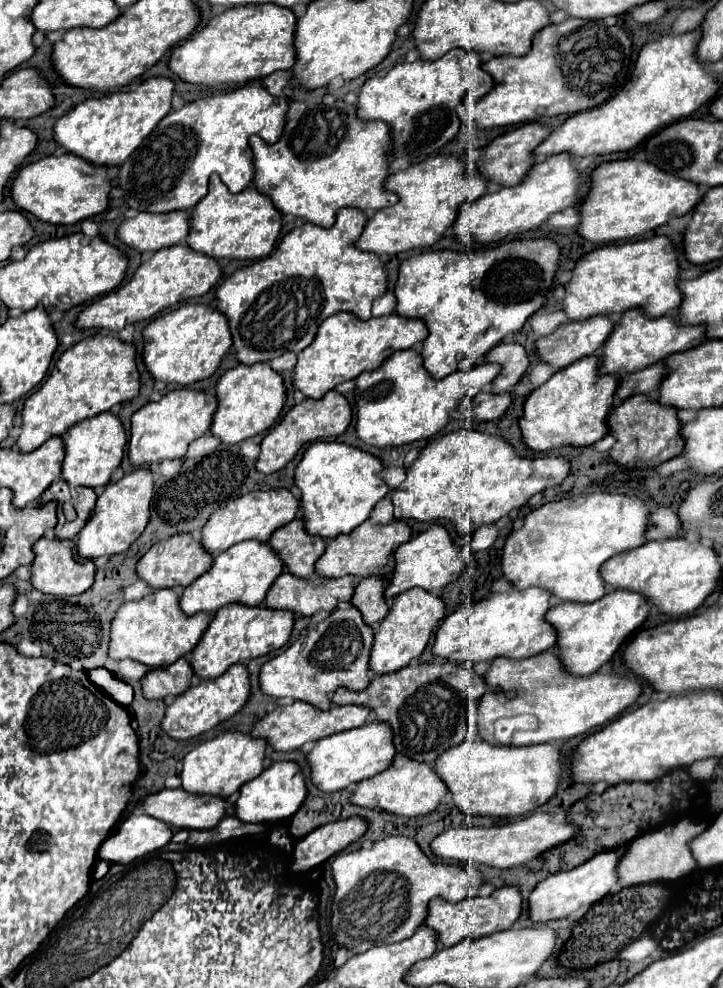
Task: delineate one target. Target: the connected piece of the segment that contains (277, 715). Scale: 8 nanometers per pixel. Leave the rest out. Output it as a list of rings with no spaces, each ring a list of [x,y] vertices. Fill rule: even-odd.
[[[293,702],[291,706],[279,706],[279,708],[271,710],[269,714],[265,714],[253,726],[251,736],[263,738],[277,752],[287,752],[287,750],[301,748],[307,742],[317,742],[325,736],[363,726],[367,722],[367,716],[369,716],[369,708],[365,708],[365,706],[331,706],[329,710],[317,710],[311,704]]]

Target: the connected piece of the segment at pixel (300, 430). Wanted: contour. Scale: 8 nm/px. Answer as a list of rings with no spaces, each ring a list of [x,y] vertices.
[[[335,390],[327,392],[327,396],[313,400],[305,398],[301,404],[295,404],[261,440],[261,454],[257,458],[257,472],[261,474],[273,474],[281,470],[287,462],[291,462],[299,450],[299,446],[315,440],[325,440],[325,438],[335,438],[347,430],[351,422],[351,406],[349,402],[337,394]]]

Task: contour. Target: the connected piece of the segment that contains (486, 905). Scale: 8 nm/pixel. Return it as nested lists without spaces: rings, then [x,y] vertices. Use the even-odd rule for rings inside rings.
[[[505,886],[505,888],[493,890],[493,894],[485,896],[485,898],[471,896],[461,902],[445,902],[441,898],[435,898],[435,900],[431,900],[431,904],[427,908],[427,918],[423,924],[429,926],[431,930],[435,930],[439,944],[447,948],[447,946],[459,944],[465,938],[483,938],[493,932],[507,930],[513,926],[513,922],[519,918],[519,914],[521,914],[521,894],[513,886]]]

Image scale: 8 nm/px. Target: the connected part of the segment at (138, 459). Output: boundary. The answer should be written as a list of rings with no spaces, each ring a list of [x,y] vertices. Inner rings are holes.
[[[191,388],[173,390],[165,394],[159,402],[145,404],[131,416],[131,436],[127,444],[129,462],[133,466],[145,466],[153,462],[183,458],[187,454],[187,446],[209,430],[215,406],[217,400],[213,394]]]

